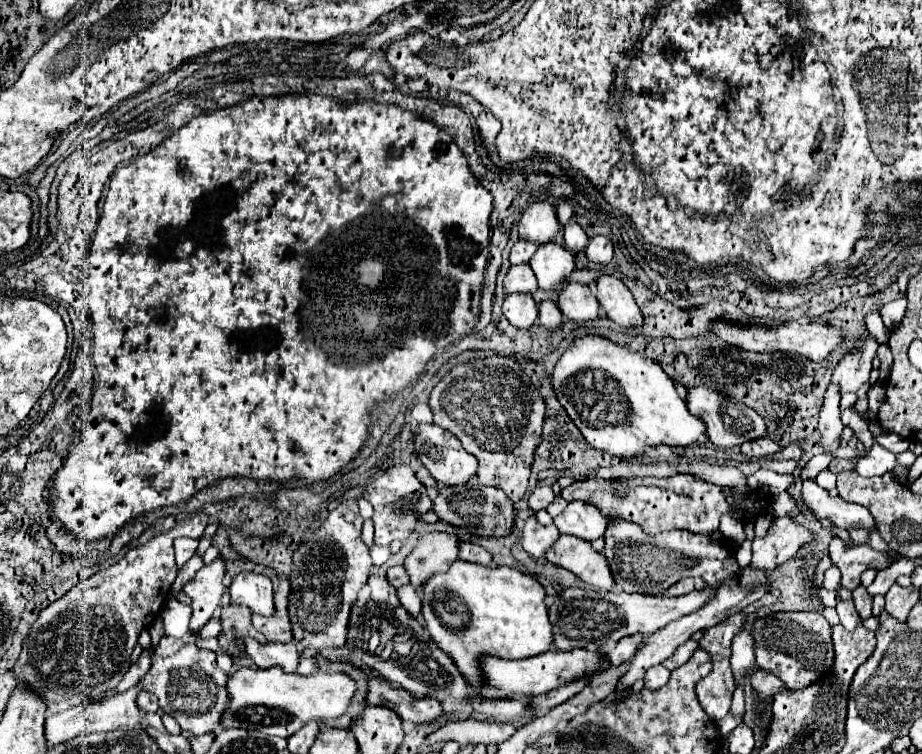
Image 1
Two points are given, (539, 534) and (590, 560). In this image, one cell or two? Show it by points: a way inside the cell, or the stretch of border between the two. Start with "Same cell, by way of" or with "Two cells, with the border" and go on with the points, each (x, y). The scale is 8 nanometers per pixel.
Two cells, with the border (544, 559), (547, 548), (550, 548), (551, 544), (554, 544), (555, 540), (558, 539), (558, 537), (561, 534)

